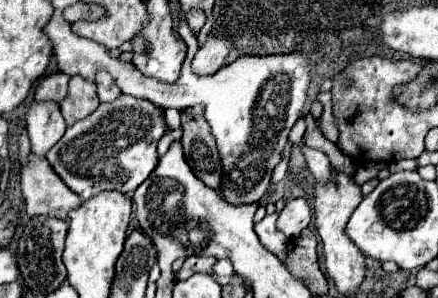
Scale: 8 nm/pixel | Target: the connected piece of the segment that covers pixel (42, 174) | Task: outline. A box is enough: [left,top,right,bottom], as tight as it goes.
[20,152,82,218]

